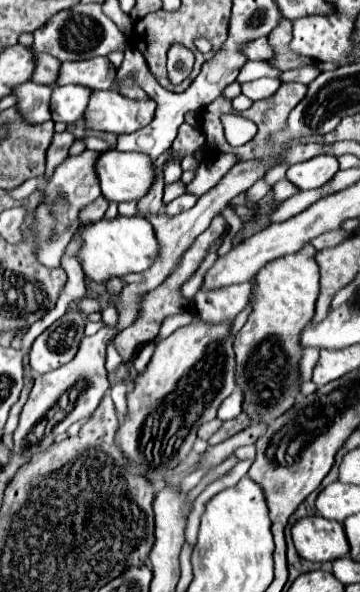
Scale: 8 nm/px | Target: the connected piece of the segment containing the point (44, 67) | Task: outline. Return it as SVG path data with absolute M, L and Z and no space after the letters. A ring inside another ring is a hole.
M30 47L30 51L32 51L34 61L36 61L36 69L34 69L32 81L54 87L56 85L56 75L58 75L58 69L60 69L60 61L56 57L52 57L52 55L36 53L32 47Z

